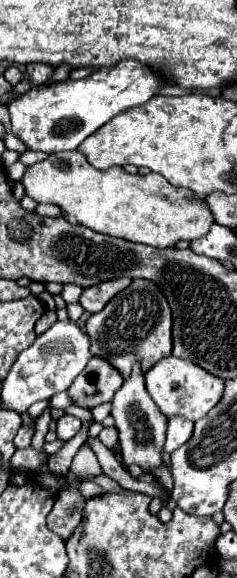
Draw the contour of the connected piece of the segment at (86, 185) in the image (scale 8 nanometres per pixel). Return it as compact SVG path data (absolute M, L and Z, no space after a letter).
M79 151L49 155L47 159L35 165L29 165L21 177L21 183L25 187L27 197L35 199L37 203L57 205L65 213L65 217L69 217L71 221L79 225L91 227L97 233L121 237L135 243L145 243L151 247L173 247L181 239L193 241L197 237L203 237L203 233L207 233L207 229L211 227L211 221L215 221L205 201L195 201L189 189L171 187L163 175L155 175L155 173L149 173L145 177L131 175L123 167L111 167L111 169L99 171L93 165L89 165L89 161Z

